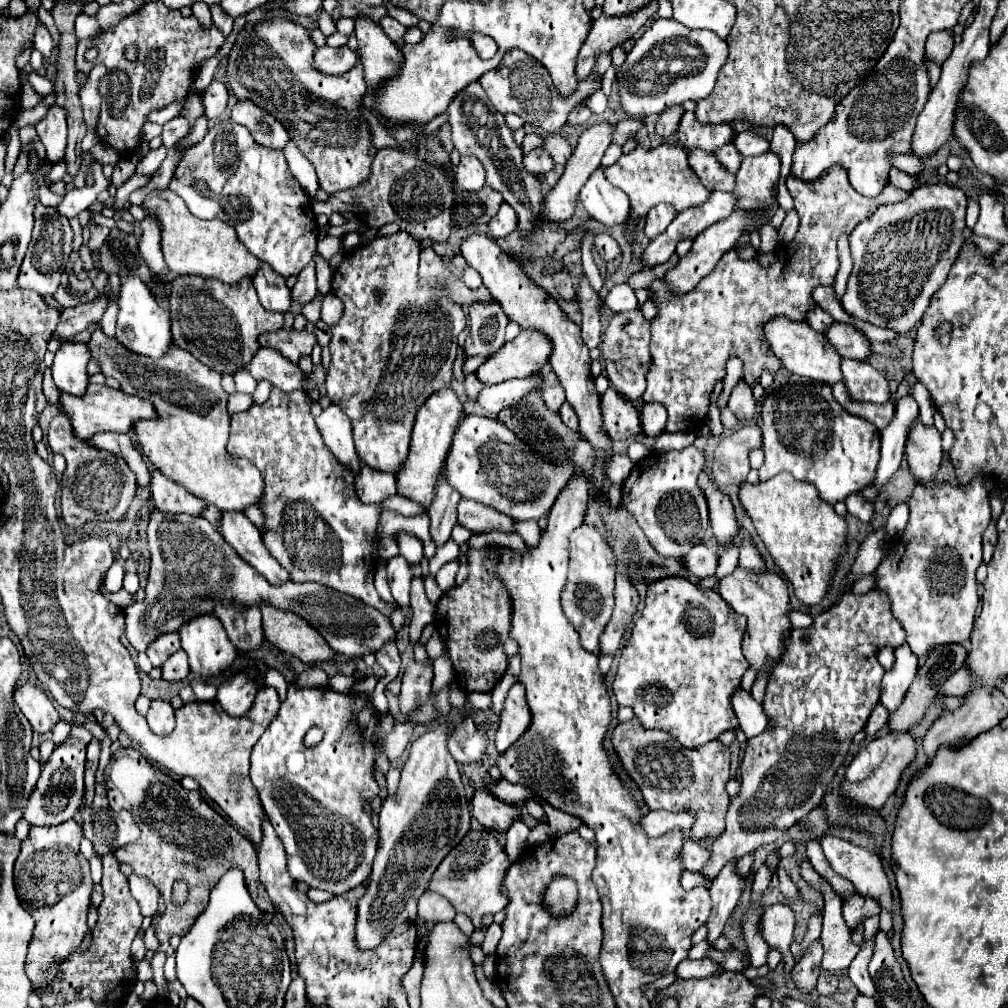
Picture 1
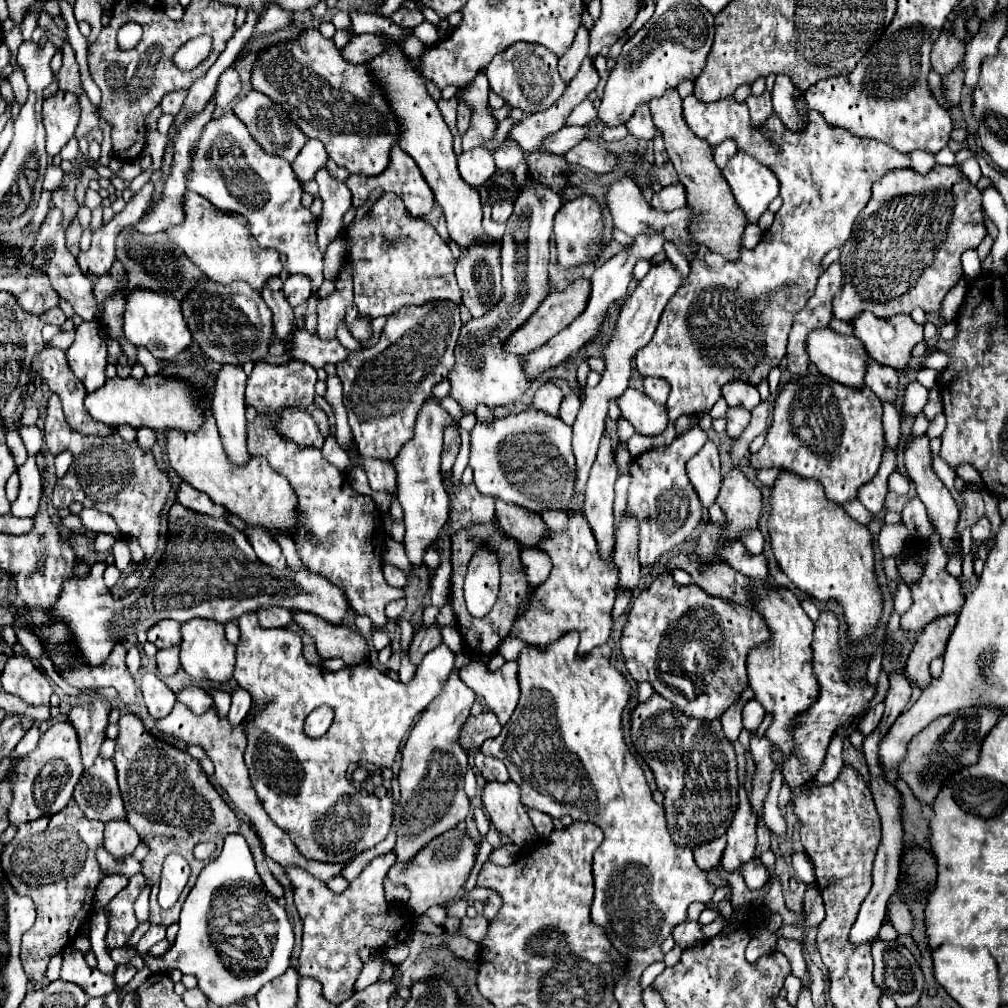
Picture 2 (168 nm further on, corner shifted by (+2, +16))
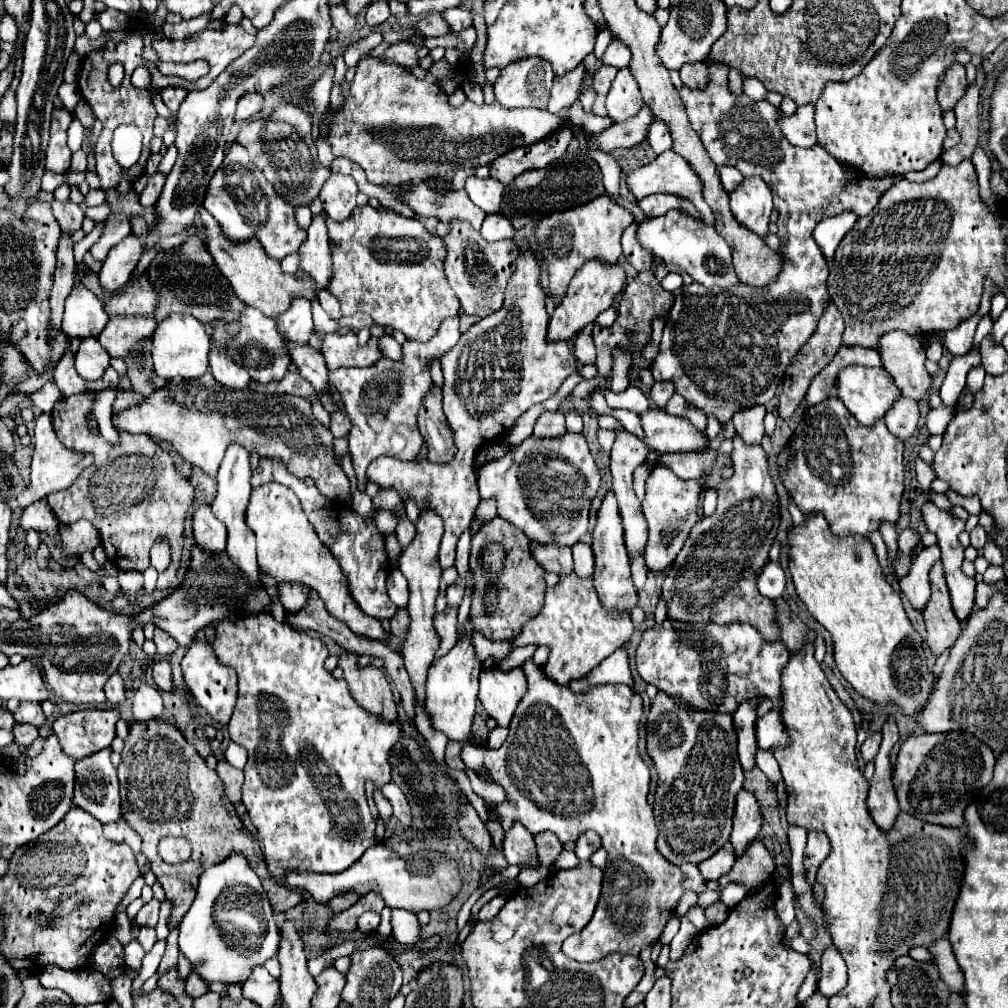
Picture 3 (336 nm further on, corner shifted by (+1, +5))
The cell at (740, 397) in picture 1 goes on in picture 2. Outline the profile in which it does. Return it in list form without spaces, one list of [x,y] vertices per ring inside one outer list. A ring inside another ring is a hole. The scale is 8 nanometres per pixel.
[[[745,380],[727,382],[723,386],[723,398],[729,406],[743,406],[747,410],[753,410],[761,402],[757,388],[753,384],[747,384]]]

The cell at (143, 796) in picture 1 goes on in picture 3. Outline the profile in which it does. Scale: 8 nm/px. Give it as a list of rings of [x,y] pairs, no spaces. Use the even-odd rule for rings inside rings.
[[[164,719],[134,723],[122,751],[118,779],[122,795],[122,817],[142,837],[142,853],[150,859],[152,871],[166,891],[166,899],[174,901],[170,927],[178,925],[184,913],[190,909],[202,871],[224,861],[230,851],[240,851],[248,859],[250,867],[260,875],[262,887],[266,889],[274,911],[284,913],[304,899],[300,891],[278,887],[270,879],[264,857],[260,859],[260,845],[254,837],[248,835],[244,825],[236,821],[230,803],[226,803],[228,799],[224,795],[224,783],[218,779],[216,771],[208,769],[196,747],[184,739],[176,725]],[[166,835],[186,837],[192,845],[192,857],[180,865],[166,865],[158,855],[158,841]]]

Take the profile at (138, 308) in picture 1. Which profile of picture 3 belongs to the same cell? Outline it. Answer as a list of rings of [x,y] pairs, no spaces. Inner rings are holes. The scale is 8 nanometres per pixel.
[[[170,315],[166,317],[154,337],[152,337],[152,361],[158,377],[164,379],[196,379],[208,371],[208,353],[212,347],[212,335],[206,331],[206,325],[194,319],[192,315]]]

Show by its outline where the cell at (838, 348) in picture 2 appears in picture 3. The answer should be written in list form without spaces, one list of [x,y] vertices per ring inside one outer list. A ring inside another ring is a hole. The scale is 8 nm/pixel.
[[[860,365],[846,367],[838,373],[836,381],[838,381],[838,397],[844,401],[848,411],[858,419],[858,423],[866,427],[872,427],[878,419],[882,419],[892,407],[892,403],[896,403],[896,399],[902,395],[896,383],[892,383],[888,371],[884,371],[884,367],[860,367]]]

